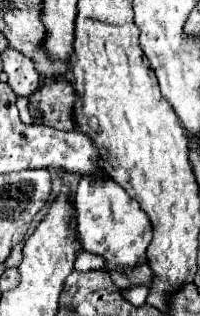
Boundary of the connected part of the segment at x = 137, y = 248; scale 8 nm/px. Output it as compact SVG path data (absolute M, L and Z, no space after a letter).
M82 176L74 196L74 208L78 216L76 230L84 244L84 250L104 256L108 270L112 270L114 266L130 268L144 260L146 248L152 240L152 226L140 204L134 202L134 198L130 198L114 180L106 176L104 182L100 182L98 178Z

